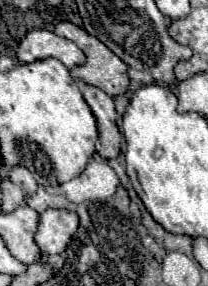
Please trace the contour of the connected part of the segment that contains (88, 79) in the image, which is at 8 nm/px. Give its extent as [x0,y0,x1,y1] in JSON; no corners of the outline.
[55,22,127,96]

